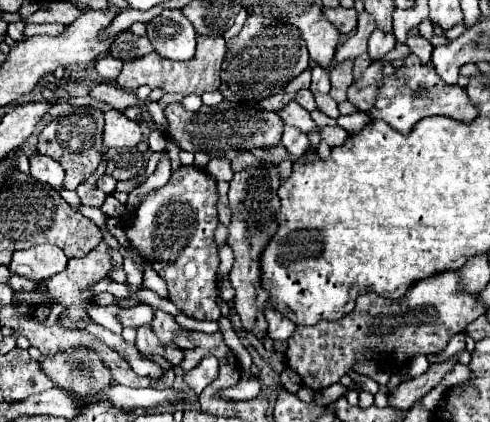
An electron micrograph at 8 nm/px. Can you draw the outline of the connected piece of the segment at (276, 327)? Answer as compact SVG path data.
M272 305L266 307L264 315L266 315L266 321L268 321L268 335L270 335L272 339L284 341L284 339L288 339L288 337L294 333L296 325L294 325L292 321L288 321L282 313L278 313Z

